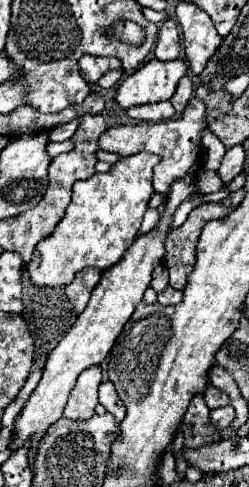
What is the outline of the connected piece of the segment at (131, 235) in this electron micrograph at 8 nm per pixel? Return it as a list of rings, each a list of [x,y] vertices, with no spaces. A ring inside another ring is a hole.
[[[139,152],[119,160],[105,174],[93,174],[89,180],[75,182],[65,216],[55,226],[55,232],[37,246],[33,260],[27,264],[33,284],[67,286],[75,274],[87,266],[99,270],[115,266],[137,238],[141,218],[153,194],[153,166],[159,164],[159,160],[157,154]]]

